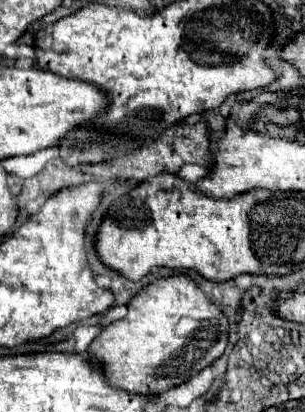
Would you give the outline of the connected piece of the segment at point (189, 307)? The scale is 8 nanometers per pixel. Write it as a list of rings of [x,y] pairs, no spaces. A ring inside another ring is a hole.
[[[173,275],[147,285],[137,297],[131,299],[127,307],[129,313],[123,319],[109,323],[107,329],[103,329],[89,347],[89,355],[93,359],[105,361],[105,375],[115,387],[131,393],[163,393],[211,365],[227,349],[229,321],[225,313],[219,311],[213,301],[209,301],[209,297],[189,275]]]

